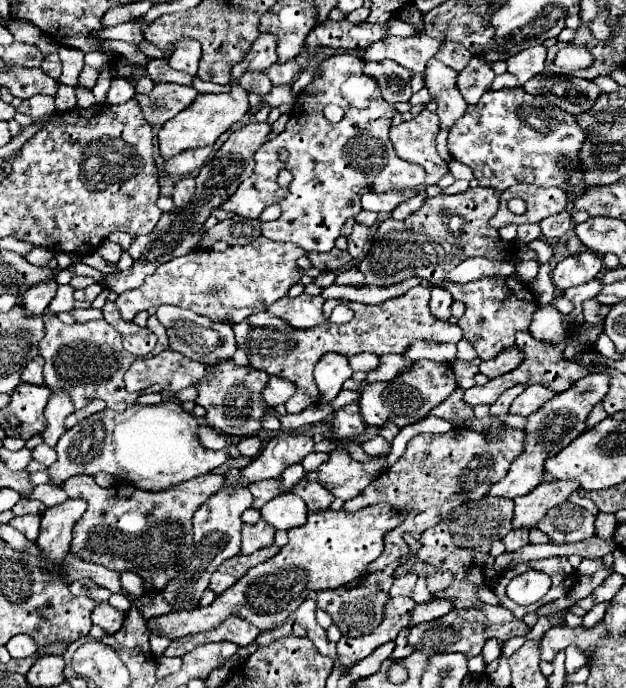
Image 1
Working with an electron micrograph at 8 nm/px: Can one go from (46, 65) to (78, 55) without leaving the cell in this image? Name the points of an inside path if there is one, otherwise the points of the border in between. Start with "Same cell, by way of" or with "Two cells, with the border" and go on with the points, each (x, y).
Two cells, with the border (58, 53), (58, 56), (60, 56), (60, 60), (62, 60), (62, 75), (60, 76), (59, 80), (60, 83)

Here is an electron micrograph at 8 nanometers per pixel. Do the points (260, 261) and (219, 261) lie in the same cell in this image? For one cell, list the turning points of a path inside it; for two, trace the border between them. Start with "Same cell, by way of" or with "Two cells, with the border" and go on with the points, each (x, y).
Same cell, by way of (240, 260)

